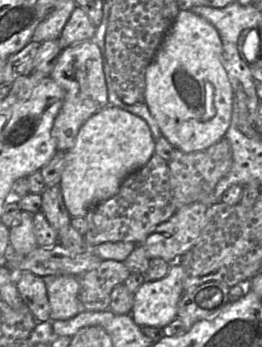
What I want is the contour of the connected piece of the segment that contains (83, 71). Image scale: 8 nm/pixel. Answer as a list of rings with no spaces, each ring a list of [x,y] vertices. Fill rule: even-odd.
[[[87,40],[63,49],[50,76],[65,92],[63,105],[54,120],[52,136],[56,140],[57,150],[69,151],[74,146],[82,125],[109,105],[102,56],[98,45],[93,40]]]

